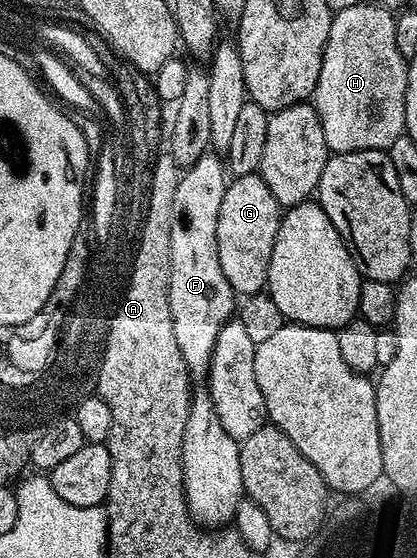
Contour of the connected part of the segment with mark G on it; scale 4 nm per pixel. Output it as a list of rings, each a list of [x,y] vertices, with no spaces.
[[[258,173],[228,180],[227,190],[221,199],[221,211],[217,215],[217,259],[221,259],[221,271],[225,271],[225,279],[229,279],[229,287],[237,295],[264,292],[280,216],[281,207],[277,199],[273,199],[273,191],[265,187],[265,179]]]

